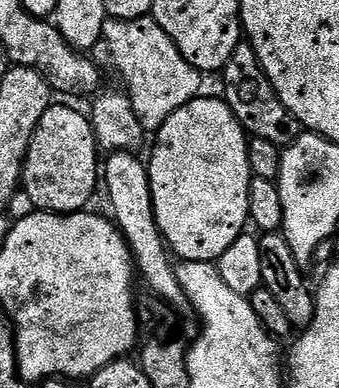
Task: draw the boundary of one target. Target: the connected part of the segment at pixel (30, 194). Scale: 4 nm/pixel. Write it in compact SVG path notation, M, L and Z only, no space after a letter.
M55 103L40 118L40 126L36 126L30 149L26 155L26 165L22 167L22 183L24 196L34 203L35 209L44 212L80 212L94 196L94 187L100 184L100 147L95 140L93 126L85 111L77 112L74 108L65 108Z

